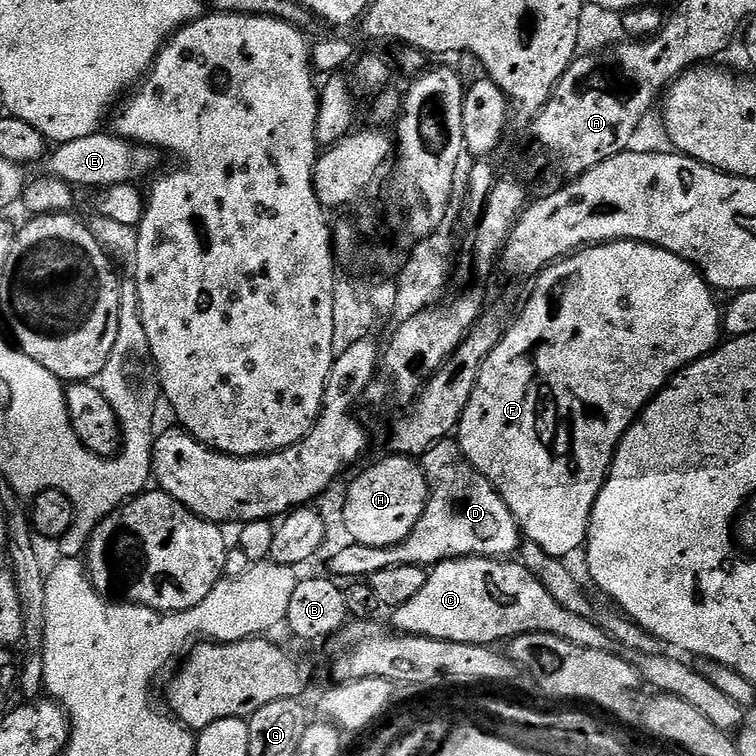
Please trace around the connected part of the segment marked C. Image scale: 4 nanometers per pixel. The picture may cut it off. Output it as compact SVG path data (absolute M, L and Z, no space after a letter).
M463 556L444 560L428 572L426 586L422 586L422 590L418 590L418 594L414 594L410 602L402 602L402 606L391 609L390 616L393 624L391 627L397 633L405 636L425 636L442 642L496 646L499 645L499 640L508 642L527 632L545 632L562 638L574 646L582 646L582 650L602 650L617 654L625 651L622 642L616 641L602 626L566 610L565 606L546 590L546 586L524 564L512 558Z

